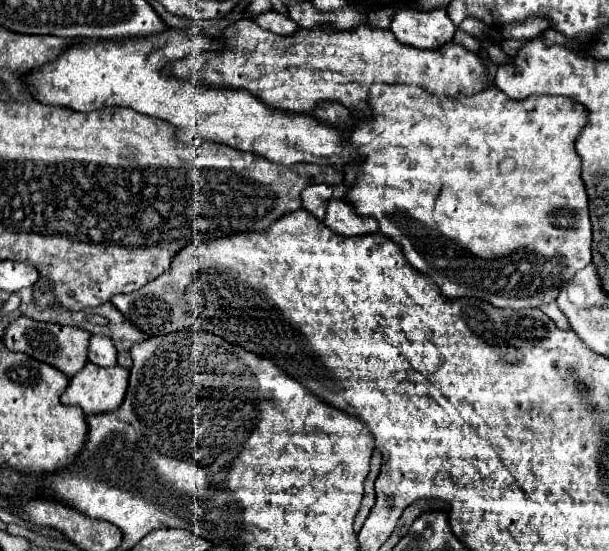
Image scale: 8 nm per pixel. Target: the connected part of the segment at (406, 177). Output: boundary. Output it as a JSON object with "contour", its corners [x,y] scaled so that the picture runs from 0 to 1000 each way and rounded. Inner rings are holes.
{"contour":[[[273,51],[266,62],[246,62],[236,69],[210,69],[210,73],[154,73],[154,76],[138,76],[138,80],[122,80],[118,87],[112,87],[112,94],[102,94],[92,109],[76,113],[72,120],[66,120],[62,127],[53,127],[46,138],[39,138],[39,149],[46,152],[46,163],[53,167],[56,181],[66,181],[69,189],[95,189],[95,192],[108,192],[128,203],[151,203],[151,200],[164,200],[164,196],[177,196],[177,192],[204,192],[204,196],[217,196],[230,207],[240,211],[253,211],[263,214],[276,225],[286,229],[286,250],[292,258],[319,258],[319,254],[345,254],[345,258],[361,258],[371,261],[378,269],[388,272],[401,272],[401,276],[414,276],[424,283],[433,283],[443,294],[453,298],[489,298],[489,294],[509,294],[509,298],[525,298],[525,301],[548,301],[558,316],[568,316],[571,298],[588,294],[588,312],[585,312],[585,327],[578,334],[578,341],[568,348],[565,363],[581,377],[581,385],[588,392],[611,392],[627,425],[640,428],[644,436],[650,436],[667,465],[667,472],[693,497],[706,501],[726,526],[729,537],[736,541],[759,541],[759,537],[778,537],[778,541],[791,541],[811,555],[821,559],[841,559],[841,563],[854,563],[854,559],[877,559],[887,555],[890,548],[910,548],[913,534],[920,526],[920,519],[936,508],[949,490],[956,490],[962,479],[972,475],[972,410],[966,399],[966,356],[962,356],[962,341],[959,330],[952,323],[952,283],[943,272],[943,254],[949,247],[949,240],[959,232],[962,225],[962,196],[923,178],[923,174],[867,174],[857,181],[841,181],[834,178],[828,167],[821,167],[814,156],[801,156],[785,171],[775,174],[713,174],[706,167],[696,167],[690,156],[673,156],[673,152],[611,152],[608,156],[608,174],[604,174],[604,192],[611,203],[608,221],[585,221],[578,243],[552,232],[545,225],[525,221],[509,207],[489,207],[489,203],[466,203],[466,200],[453,200],[443,196],[440,189],[427,185],[424,174],[414,174],[414,167],[401,163],[401,160],[374,160],[374,156],[345,156],[335,145],[322,142],[286,142],[276,138],[273,131],[266,131],[276,116],[299,109],[312,98],[328,98],[335,91],[361,91],[365,80],[355,69],[345,69],[342,62],[335,62],[332,54],[292,54],[292,51]]]}

